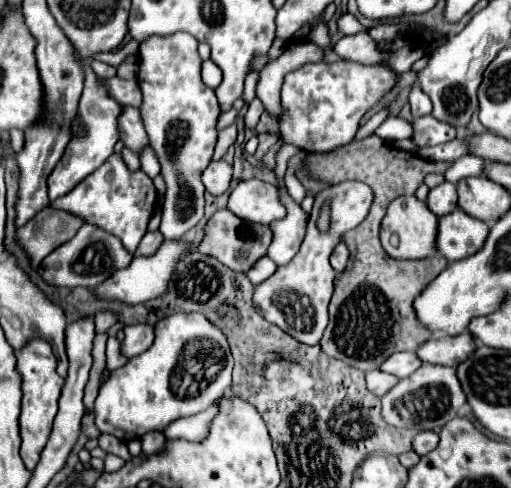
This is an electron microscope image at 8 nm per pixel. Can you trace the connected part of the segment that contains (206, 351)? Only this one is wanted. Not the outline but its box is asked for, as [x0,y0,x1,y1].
[94,313,234,441]

